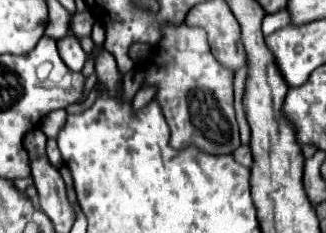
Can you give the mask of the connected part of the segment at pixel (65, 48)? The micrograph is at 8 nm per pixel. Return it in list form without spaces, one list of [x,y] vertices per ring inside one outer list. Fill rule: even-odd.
[[[63,37],[57,41],[59,45],[59,55],[65,61],[65,65],[71,71],[83,71],[83,65],[87,63],[87,53],[81,49],[77,37]]]

